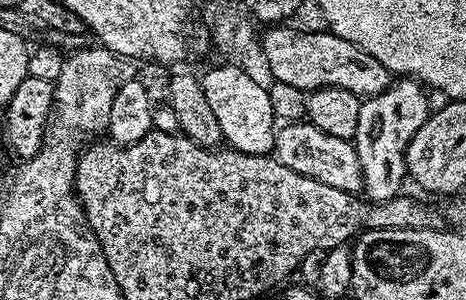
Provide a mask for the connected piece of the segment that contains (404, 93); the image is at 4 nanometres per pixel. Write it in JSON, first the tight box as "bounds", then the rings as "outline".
{"bounds":[354,79,430,202],"outline":[[[400,79],[386,91],[367,98],[358,111],[358,131],[354,138],[356,162],[360,168],[362,193],[369,202],[389,201],[401,196],[408,177],[410,139],[426,123],[430,112],[429,94],[421,82]]]}

